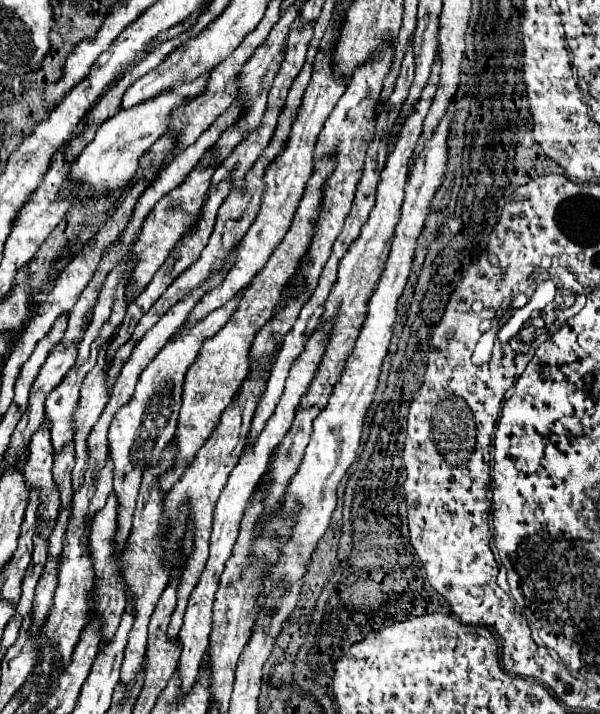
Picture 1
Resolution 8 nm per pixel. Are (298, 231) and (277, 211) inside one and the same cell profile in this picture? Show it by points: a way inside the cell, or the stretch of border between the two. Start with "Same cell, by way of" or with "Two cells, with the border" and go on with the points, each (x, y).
Two cells, with the border (269, 258), (271, 252), (285, 237), (288, 227), (292, 222), (292, 215), (295, 215), (296, 207), (298, 207), (307, 185)

